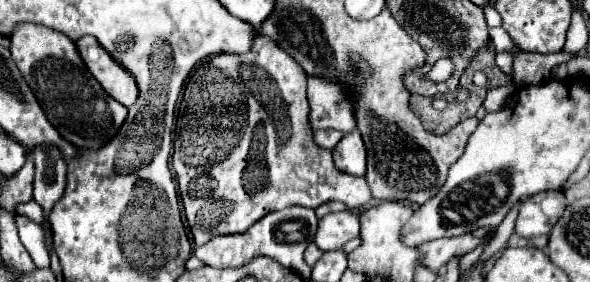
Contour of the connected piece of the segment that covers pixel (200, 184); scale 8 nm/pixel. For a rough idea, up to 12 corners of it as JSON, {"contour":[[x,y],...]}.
{"contour":[[263,34],[185,86],[173,168],[197,246],[285,206],[371,202]]}

